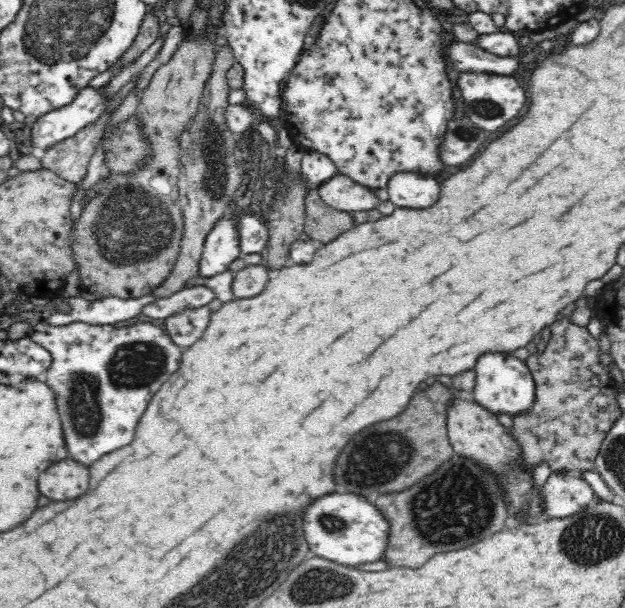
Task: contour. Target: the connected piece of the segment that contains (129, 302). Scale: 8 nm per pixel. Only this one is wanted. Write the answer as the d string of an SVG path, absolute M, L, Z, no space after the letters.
M153 293L140 298L123 299L109 296L94 301L85 300L80 296L66 297L65 302L71 308L70 313L58 311L56 314L50 314L44 323L64 326L80 320L90 324L117 325L129 318L140 317L142 307L156 299L158 298Z

